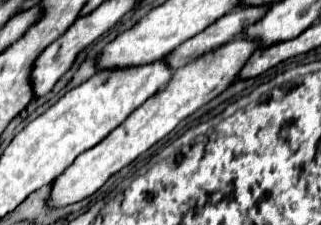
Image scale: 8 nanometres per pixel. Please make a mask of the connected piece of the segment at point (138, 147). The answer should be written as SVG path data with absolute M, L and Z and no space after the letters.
M237 38L225 46L219 46L213 52L207 52L191 60L191 64L185 64L183 68L179 68L173 74L171 82L163 90L159 90L155 96L151 96L151 100L147 100L147 104L143 104L143 108L139 108L135 116L129 116L123 124L119 124L119 128L115 128L115 132L111 132L111 136L107 136L107 140L103 140L99 148L91 148L91 152L83 152L83 156L79 156L79 160L75 160L75 164L71 164L71 168L67 168L53 182L49 204L67 206L97 192L107 182L109 176L119 172L123 166L131 164L147 148L151 148L155 142L165 138L183 118L191 116L203 104L219 96L233 80L237 80L243 64L257 50L257 46L259 46L259 40L255 38Z

